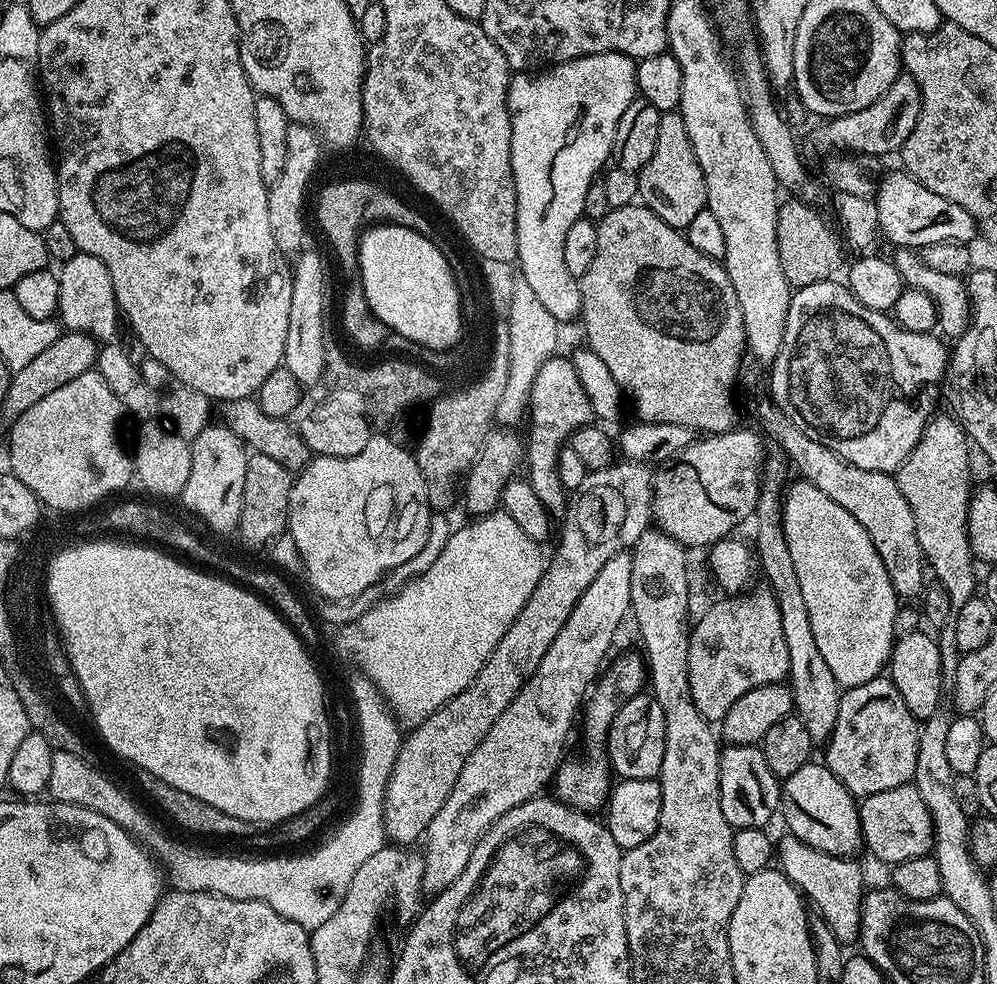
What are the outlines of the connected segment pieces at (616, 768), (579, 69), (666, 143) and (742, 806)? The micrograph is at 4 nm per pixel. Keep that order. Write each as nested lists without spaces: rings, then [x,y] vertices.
[[[641,694],[631,696],[629,700],[624,702],[608,731],[608,746],[606,751],[608,753],[608,762],[612,765],[612,771],[620,780],[655,780],[659,777],[660,771],[662,770],[662,754],[666,754],[666,717],[662,714],[662,706],[658,706],[658,702],[654,697],[650,694]]]
[[[603,52],[579,56],[543,70],[517,72],[508,82],[508,113],[512,119],[510,166],[518,218],[515,263],[520,264],[523,283],[534,290],[538,302],[542,302],[543,308],[550,310],[558,322],[575,321],[580,314],[580,282],[578,277],[570,274],[570,270],[566,270],[562,246],[566,243],[570,226],[574,226],[574,222],[584,215],[586,190],[597,183],[609,163],[614,146],[614,130],[618,130],[618,118],[622,118],[622,114],[626,114],[626,106],[637,99],[636,65],[637,61],[621,52]]]
[[[679,111],[665,112],[660,117],[654,155],[638,173],[638,196],[644,207],[658,214],[662,222],[681,230],[690,226],[694,214],[708,207],[706,178],[702,178],[702,166],[698,166],[694,146],[690,146],[690,134],[686,134],[686,122]]]
[[[733,744],[725,747],[720,754],[720,801],[722,802],[722,814],[726,814],[726,822],[732,824],[733,829],[737,828],[764,828],[772,820],[772,815],[777,815],[780,807],[780,794],[782,791],[781,781],[772,773],[770,766],[766,766],[766,758],[759,747],[750,744]]]

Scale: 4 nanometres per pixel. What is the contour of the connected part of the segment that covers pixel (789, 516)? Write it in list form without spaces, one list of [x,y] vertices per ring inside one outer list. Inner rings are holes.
[[[793,480],[793,484],[791,481],[782,493],[780,525],[786,534],[786,546],[790,546],[798,586],[802,586],[802,599],[806,601],[806,614],[810,614],[814,642],[841,689],[862,686],[862,682],[870,682],[885,671],[892,655],[894,637],[897,635],[896,591],[890,582],[890,574],[886,574],[886,566],[882,566],[882,558],[878,558],[878,550],[874,550],[874,542],[870,542],[870,534],[866,534],[866,530],[862,530],[856,519],[846,514],[834,498],[826,498],[818,486],[809,480]]]

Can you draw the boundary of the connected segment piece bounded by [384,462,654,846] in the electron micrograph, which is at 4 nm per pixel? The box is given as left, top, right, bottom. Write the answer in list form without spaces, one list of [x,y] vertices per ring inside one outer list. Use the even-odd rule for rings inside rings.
[[[613,462],[604,468],[594,468],[584,477],[582,484],[570,492],[566,500],[566,507],[562,517],[564,525],[560,528],[560,545],[552,556],[552,561],[547,561],[543,574],[540,575],[538,586],[534,586],[534,594],[526,598],[526,606],[510,622],[510,630],[494,646],[490,658],[482,666],[482,670],[474,678],[474,682],[463,688],[454,698],[450,698],[434,714],[423,717],[411,729],[412,733],[403,737],[400,753],[392,767],[392,773],[386,786],[384,799],[384,835],[393,845],[412,846],[415,840],[425,835],[438,810],[446,802],[450,790],[454,790],[454,782],[458,782],[458,774],[462,774],[462,766],[466,766],[466,758],[486,738],[490,726],[514,702],[514,698],[522,690],[522,686],[538,670],[546,650],[558,638],[562,626],[566,626],[566,618],[574,610],[578,598],[598,578],[598,570],[614,558],[614,554],[631,549],[633,544],[642,538],[642,534],[649,531],[652,515],[652,490],[654,487],[654,472],[647,464],[635,462]]]

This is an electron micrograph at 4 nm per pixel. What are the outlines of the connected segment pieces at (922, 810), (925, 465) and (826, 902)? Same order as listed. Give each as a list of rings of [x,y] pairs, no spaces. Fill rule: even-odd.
[[[909,782],[894,790],[882,790],[882,794],[870,794],[858,804],[864,848],[872,851],[888,866],[906,862],[906,858],[927,856],[933,851],[932,818],[926,802],[916,786]]]
[[[948,416],[925,423],[922,438],[894,475],[902,498],[910,505],[910,514],[914,514],[918,546],[924,552],[927,567],[931,575],[932,572],[936,575],[933,576],[935,583],[950,594],[953,609],[957,609],[977,595],[978,564],[968,541],[968,504],[974,491],[972,456],[968,453],[970,441],[959,420]]]
[[[784,834],[778,840],[778,868],[821,918],[828,923],[841,946],[855,945],[860,938],[860,919],[866,895],[864,872],[855,859],[814,850],[797,836]]]

